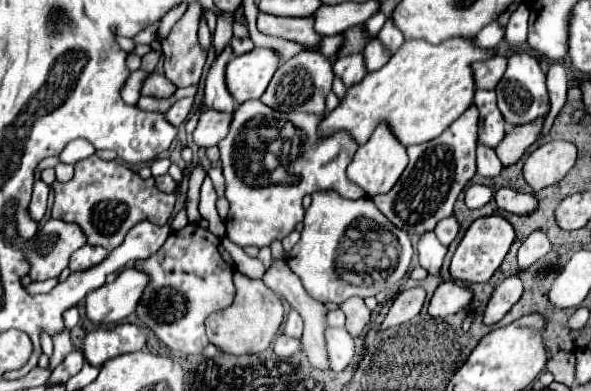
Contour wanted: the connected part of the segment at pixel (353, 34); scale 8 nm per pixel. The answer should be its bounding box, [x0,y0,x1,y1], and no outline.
[338,25,368,57]

